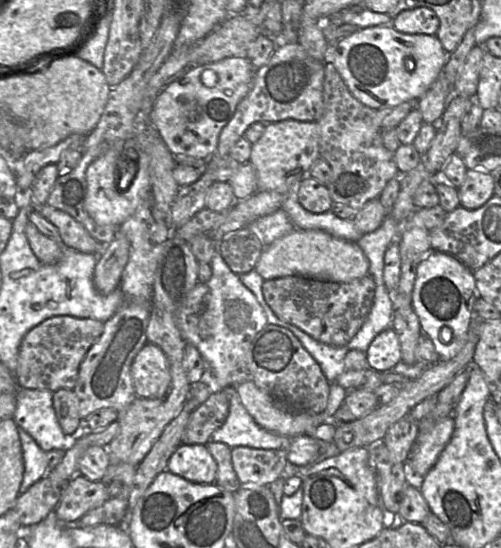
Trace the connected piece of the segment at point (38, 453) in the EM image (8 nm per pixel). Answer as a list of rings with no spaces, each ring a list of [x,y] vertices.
[[[18,427],[18,433],[24,462],[24,475],[19,488],[19,495],[22,495],[46,475],[48,472],[48,462],[47,453],[39,447],[25,430]]]

